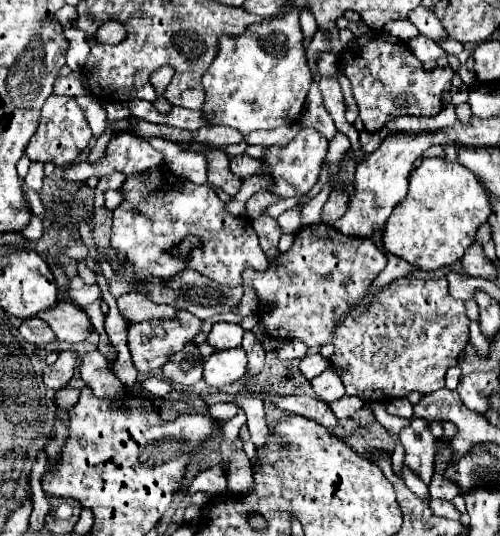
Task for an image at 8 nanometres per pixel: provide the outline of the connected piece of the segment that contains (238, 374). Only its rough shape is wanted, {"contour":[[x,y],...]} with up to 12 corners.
{"contour":[[242,348],[214,352],[204,362],[204,380],[214,388],[246,376]]}

